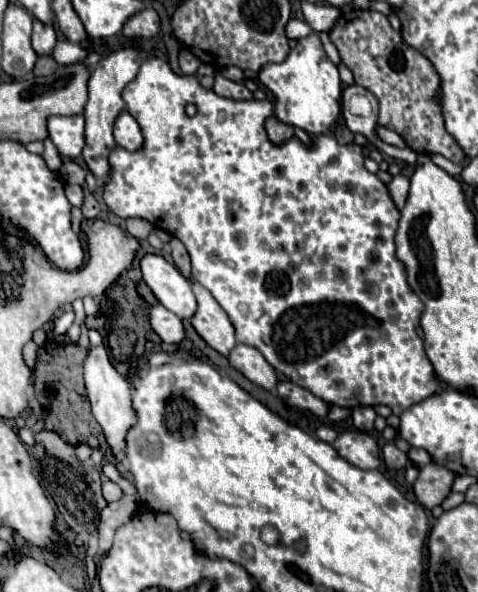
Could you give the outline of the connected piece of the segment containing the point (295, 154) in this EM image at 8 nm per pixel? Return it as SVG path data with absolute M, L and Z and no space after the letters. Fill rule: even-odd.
M156 56L143 61L137 77L123 89L123 99L127 103L127 111L135 117L135 121L143 131L143 147L139 151L127 151L119 145L111 149L109 153L111 177L105 183L103 199L117 217L145 219L153 227L159 227L169 235L181 239L181 243L189 251L195 281L203 285L215 297L215 301L225 309L225 313L229 315L235 327L235 337L239 343L259 349L261 355L277 373L309 389L313 395L317 395L329 405L339 405L349 409L361 407L361 405L371 405L371 407L387 405L393 409L395 415L401 415L407 407L427 399L437 391L439 383L435 379L435 369L431 367L431 361L423 351L423 339L417 335L423 303L407 285L405 267L395 257L393 237L399 223L399 209L389 197L385 183L381 183L377 175L369 173L363 167L363 149L359 145L355 143L339 145L333 135L317 135L311 145L305 145L297 137L287 139L287 143L275 145L267 139L267 131L265 131L265 119L271 115L271 101L223 99L221 95L215 95L213 89L205 89L199 83L199 75L177 75L171 71L167 61ZM189 103L197 107L197 113L193 117L185 113L185 107Z

